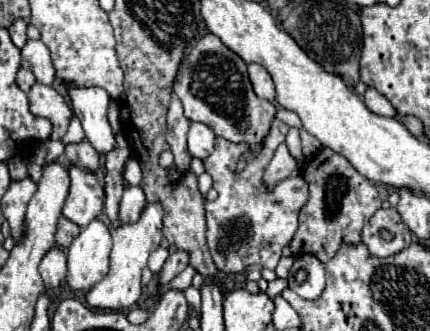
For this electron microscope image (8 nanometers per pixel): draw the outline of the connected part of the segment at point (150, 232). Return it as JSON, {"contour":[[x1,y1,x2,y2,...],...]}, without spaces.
{"contour":[[149,203,143,211,143,217,135,225,121,225,119,229,111,229,113,235,113,249,109,259,109,273,103,281,95,283,85,293,85,303,91,309,107,309,107,311,125,311,135,305,141,297,141,271,147,267,149,255,159,247,163,233,161,233,161,219,163,207,159,203]]}

